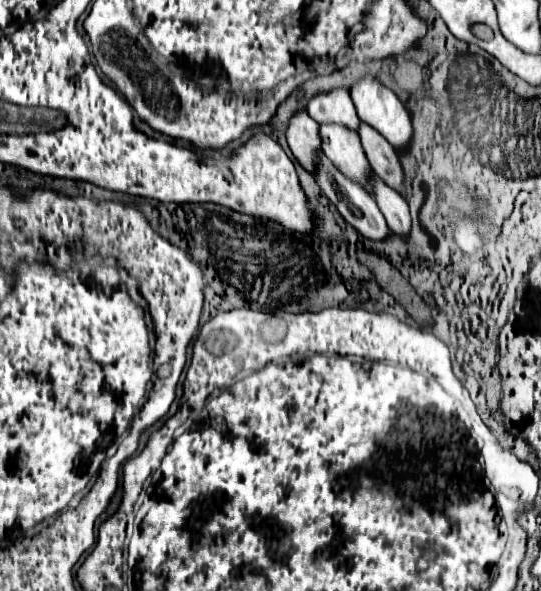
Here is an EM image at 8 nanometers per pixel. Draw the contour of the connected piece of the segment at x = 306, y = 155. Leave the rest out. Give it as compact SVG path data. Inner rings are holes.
M297 112L291 118L291 124L287 128L287 142L295 160L305 170L315 174L321 162L317 156L317 152L321 152L321 138L319 138L319 124L307 112Z

